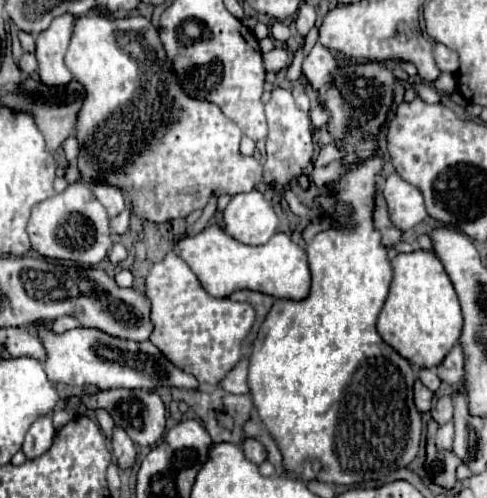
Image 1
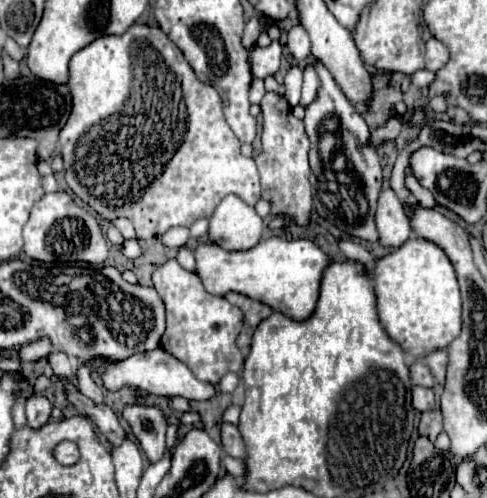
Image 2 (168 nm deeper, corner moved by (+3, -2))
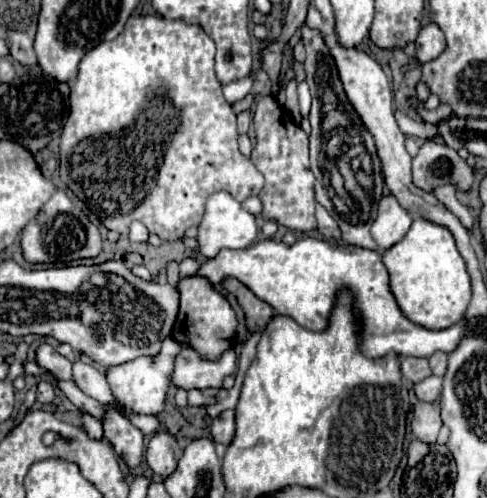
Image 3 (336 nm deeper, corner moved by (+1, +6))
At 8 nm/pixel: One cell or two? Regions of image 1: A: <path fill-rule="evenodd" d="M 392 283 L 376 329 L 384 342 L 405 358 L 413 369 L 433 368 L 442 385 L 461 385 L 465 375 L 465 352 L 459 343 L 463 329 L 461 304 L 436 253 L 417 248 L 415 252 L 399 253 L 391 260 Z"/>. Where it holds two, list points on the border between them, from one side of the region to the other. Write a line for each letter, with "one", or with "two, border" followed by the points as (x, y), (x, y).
A: two, border (458, 343), (447, 352), (435, 368)

